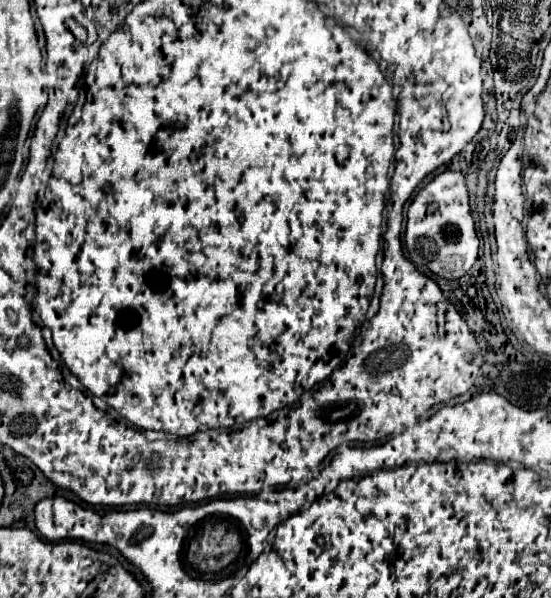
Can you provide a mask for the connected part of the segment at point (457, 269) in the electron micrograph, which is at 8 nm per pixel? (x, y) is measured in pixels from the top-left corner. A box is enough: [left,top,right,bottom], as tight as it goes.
[405,172,479,278]

